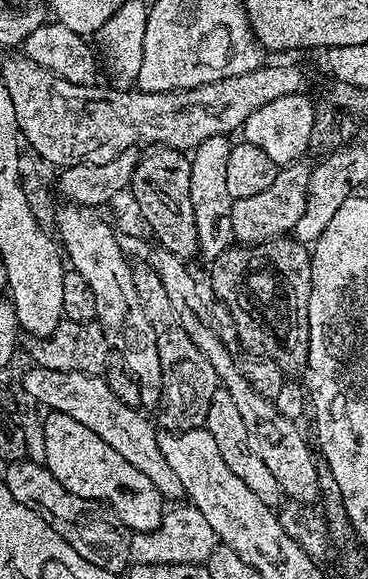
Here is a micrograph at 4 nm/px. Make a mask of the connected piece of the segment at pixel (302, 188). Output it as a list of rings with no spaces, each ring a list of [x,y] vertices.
[[[304,163],[283,166],[266,191],[258,191],[258,195],[233,201],[230,215],[233,238],[241,246],[261,245],[273,237],[291,234],[305,207],[309,172],[309,166],[304,166]]]

